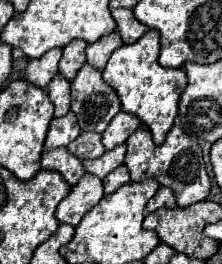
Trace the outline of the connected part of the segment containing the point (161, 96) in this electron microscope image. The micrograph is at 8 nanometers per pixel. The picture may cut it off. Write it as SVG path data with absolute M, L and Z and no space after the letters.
M149 30L133 44L123 44L117 48L107 66L103 68L103 80L117 92L121 108L129 114L141 118L141 122L151 130L153 142L163 144L169 128L177 118L177 104L183 88L187 88L187 76L181 68L163 68L159 62L159 32Z

